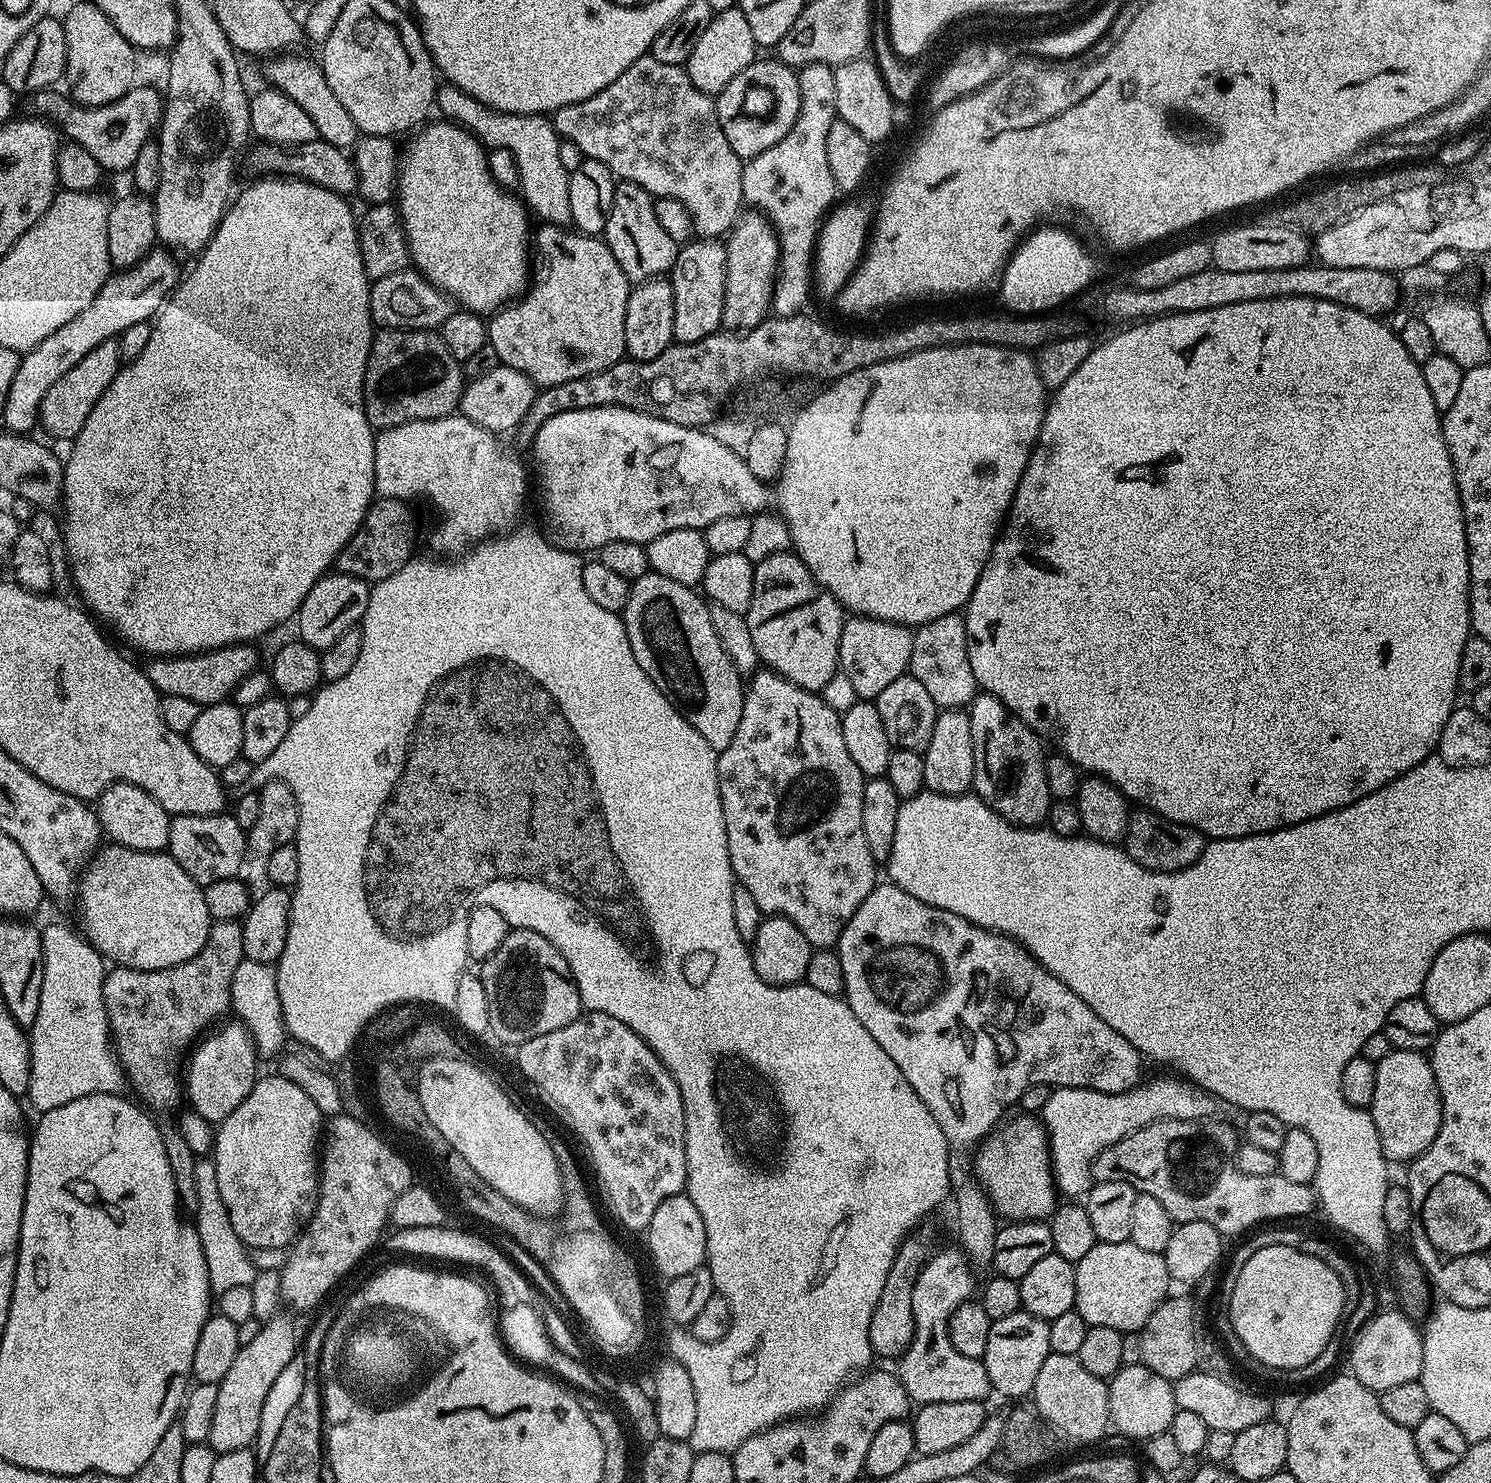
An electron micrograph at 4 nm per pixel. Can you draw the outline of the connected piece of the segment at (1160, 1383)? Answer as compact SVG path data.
M1144 1363L1126 1364L1114 1373L1107 1381L1108 1385L1108 1415L1113 1429L1117 1428L1124 1436L1133 1436L1137 1442L1150 1439L1154 1434L1168 1431L1170 1422L1176 1413L1176 1399L1172 1393L1173 1381L1162 1378L1162 1374L1154 1374Z

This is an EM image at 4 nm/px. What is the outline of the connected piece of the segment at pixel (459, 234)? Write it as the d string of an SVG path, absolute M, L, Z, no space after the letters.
M443 118L437 119L437 121L437 124L432 124L433 122L425 123L411 137L413 140L405 148L403 145L402 151L398 156L398 179L394 192L398 200L400 196L398 211L400 221L404 224L404 233L408 239L408 254L416 271L422 273L436 288L440 288L453 297L455 303L461 309L481 314L491 314L505 307L509 302L515 301L529 287L530 268L528 272L528 260L530 264L530 245L534 240L533 225L528 225L530 212L519 195L513 194L509 189L498 186L498 182L494 182L494 178L490 174L490 166L488 165L488 153L484 145L480 143L480 139L473 132L469 132L468 129Z

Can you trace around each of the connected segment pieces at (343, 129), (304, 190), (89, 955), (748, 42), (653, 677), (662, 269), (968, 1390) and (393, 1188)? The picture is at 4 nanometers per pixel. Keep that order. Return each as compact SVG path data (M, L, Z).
M280 54L267 61L267 83L288 98L294 98L294 102L298 102L298 106L310 114L319 139L330 142L330 146L351 149L358 139L354 118L350 118L350 113L342 107L342 102L334 98L334 90L330 90L330 85L326 83L326 74L320 69L319 63L315 59L307 60L304 56L292 55L296 54Z
M260 178L257 184L252 184L240 197L229 203L216 233L212 235L204 251L195 257L192 269L183 273L182 279L177 284L172 295L164 301L159 312L151 321L152 333L150 343L142 355L134 358L134 362L123 365L120 373L106 386L106 394L98 398L98 406L90 410L90 418L86 418L86 426L76 436L71 445L72 457L64 464L64 495L62 497L62 513L64 512L64 544L68 547L68 556L72 559L72 568L76 571L76 588L80 591L83 607L93 617L105 620L126 643L140 652L145 652L145 657L158 656L190 656L194 652L209 652L215 648L228 648L231 644L246 644L259 641L259 636L275 630L279 624L284 624L293 619L300 611L306 594L323 576L329 575L330 569L335 565L338 554L354 538L354 530L362 526L362 518L366 518L368 508L374 503L376 496L376 479L374 478L374 446L376 445L376 432L370 426L364 409L364 375L368 365L368 355L372 349L372 337L374 325L370 314L370 298L368 289L370 281L366 270L362 266L362 250L358 246L357 213L352 213L349 201L337 194L326 190L322 186L312 184L309 180L299 178Z
M48 924L46 926L43 925L43 927L40 928L40 937L42 938L42 1002L38 1002L38 1018L34 1018L34 1022L32 1023L32 1027L30 1029L30 1043L32 1046L32 1049L30 1050L30 1086L28 1087L26 1093L26 1100L29 1100L29 1102L37 1108L37 1113L40 1114L54 1110L58 1106L66 1106L66 1102L74 1102L74 1098L86 1098L90 1094L98 1094L99 1092L115 1092L117 1094L120 1094L125 1091L123 1088L126 1088L124 1068L121 1066L120 1061L116 1059L116 1050L112 1043L112 1033L108 1027L108 1016L104 1013L102 986L104 985L104 977L106 975L106 967L104 968L104 964L106 965L105 957L101 956L100 951L98 951L97 948L95 948L95 946L89 942L89 940L84 939L83 935L81 935L81 933L77 931L75 927L72 928L67 928L67 926L64 924Z
M737 6L713 15L710 26L706 26L702 38L698 38L694 46L694 54L690 54L686 71L690 82L694 82L698 90L714 98L737 74L742 74L742 70L746 70L746 66L750 66L757 56L758 46L754 42L754 33L746 23L746 14L742 14Z
M650 570L642 578L631 581L622 619L630 638L630 650L634 650L634 658L638 658L638 666L646 670L650 682L662 690L665 698L683 714L690 726L694 726L694 730L698 730L698 734L702 734L702 738L706 738L706 742L710 742L717 754L726 750L738 731L738 721L742 719L746 684L734 662L730 662L726 650L722 650L718 634L714 634L705 597L695 587L674 582L674 578Z
M625 180L617 183L614 190L614 206L610 210L610 218L606 222L602 239L608 245L614 258L618 258L618 266L622 266L622 274L626 274L629 282L654 280L671 273L678 242L666 234L665 228L658 223L658 214L654 214L654 198L642 186Z
M952 1246L930 1255L913 1284L914 1336L909 1348L898 1360L898 1375L913 1405L971 1400L984 1402L992 1392L983 1360L966 1358L966 1354L958 1354L958 1350L954 1350L954 1342L950 1342L948 1333L948 1312L932 1308L932 1300L971 1301L978 1288L978 1280L976 1284L972 1272L974 1268L968 1257L959 1247Z
M343 1114L327 1121L322 1136L320 1161L320 1197L314 1214L287 1249L285 1266L278 1272L280 1296L298 1311L316 1310L329 1299L328 1291L375 1246L381 1243L392 1214L392 1204L413 1183L412 1168L369 1125Z

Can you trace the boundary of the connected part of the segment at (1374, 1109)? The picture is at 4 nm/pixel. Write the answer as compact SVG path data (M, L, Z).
M1393 1048L1375 1066L1376 1081L1370 1111L1380 1145L1389 1161L1411 1162L1425 1152L1434 1138L1438 1138L1442 1126L1442 1102L1432 1061L1424 1052Z

